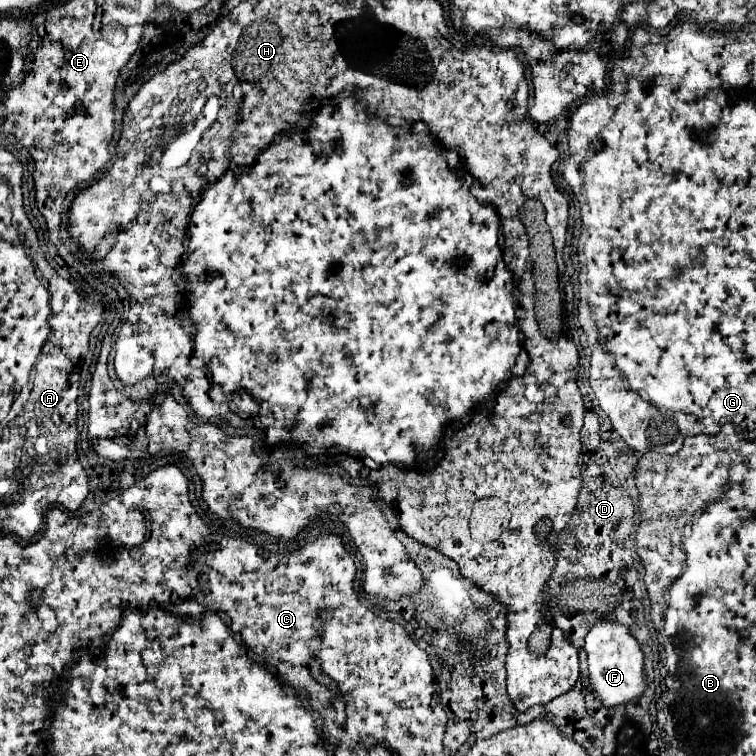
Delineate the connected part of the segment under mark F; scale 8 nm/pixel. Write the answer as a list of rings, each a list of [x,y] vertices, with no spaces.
[[[601,619],[593,623],[585,637],[585,651],[587,651],[589,679],[591,679],[593,691],[597,693],[597,699],[605,707],[629,703],[645,691],[647,685],[643,679],[643,651],[637,639],[629,633],[629,627],[613,619]]]

